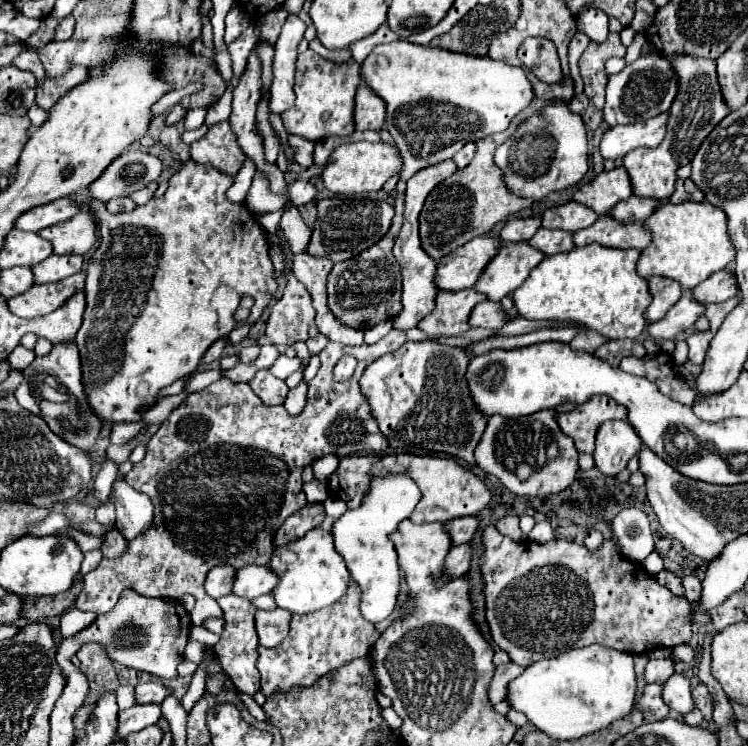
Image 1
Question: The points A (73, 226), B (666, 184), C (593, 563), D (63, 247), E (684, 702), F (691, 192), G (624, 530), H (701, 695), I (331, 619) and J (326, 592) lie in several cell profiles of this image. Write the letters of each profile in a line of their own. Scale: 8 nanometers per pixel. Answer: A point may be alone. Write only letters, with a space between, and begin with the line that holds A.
A D
B
C
E
F
G
H
I
J

